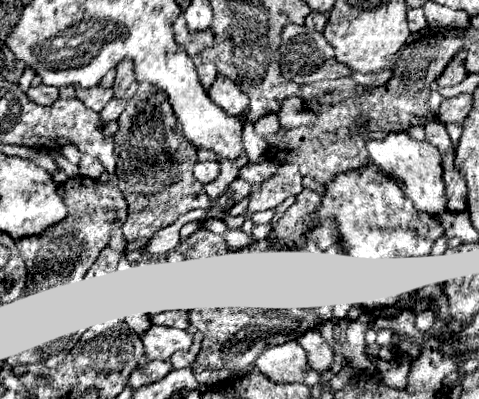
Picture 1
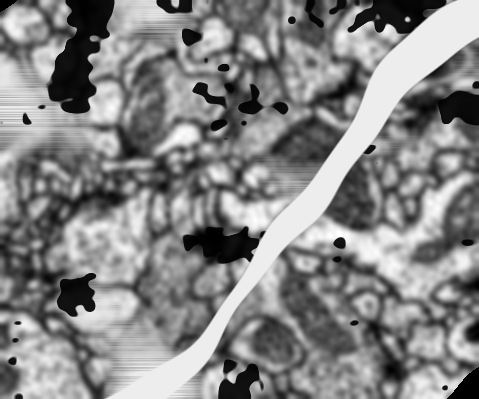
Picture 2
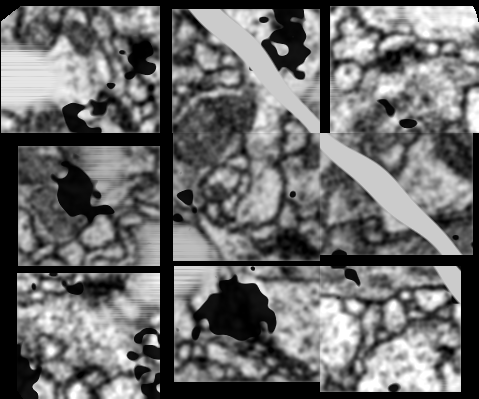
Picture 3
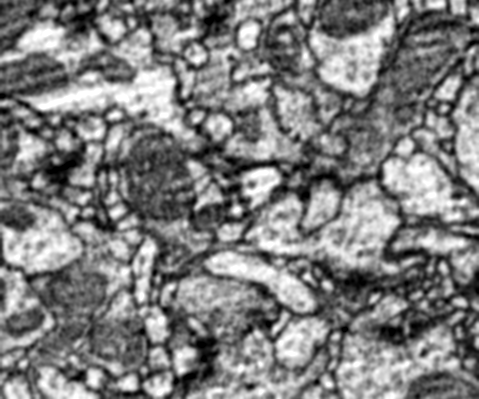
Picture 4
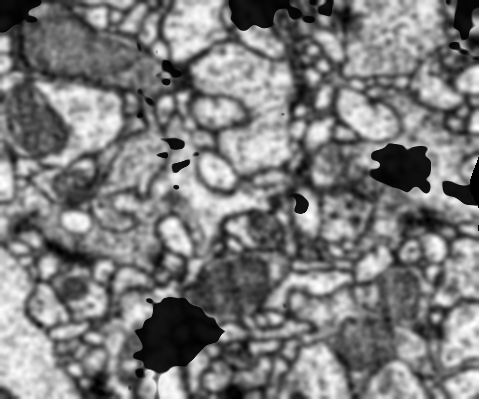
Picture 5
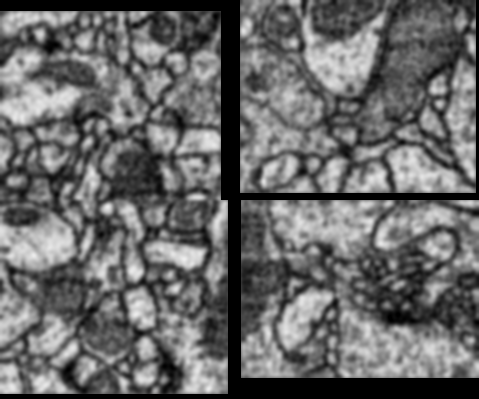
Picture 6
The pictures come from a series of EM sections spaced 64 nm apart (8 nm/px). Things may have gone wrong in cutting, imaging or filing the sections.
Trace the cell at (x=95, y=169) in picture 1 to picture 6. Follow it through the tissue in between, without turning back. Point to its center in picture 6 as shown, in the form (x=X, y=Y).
(x=39, y=195)

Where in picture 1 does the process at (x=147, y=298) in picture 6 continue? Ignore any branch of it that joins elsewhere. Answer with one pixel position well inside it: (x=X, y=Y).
(x=160, y=343)

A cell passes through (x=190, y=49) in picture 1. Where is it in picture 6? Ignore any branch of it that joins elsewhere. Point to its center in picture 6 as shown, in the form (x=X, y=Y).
(x=153, y=82)

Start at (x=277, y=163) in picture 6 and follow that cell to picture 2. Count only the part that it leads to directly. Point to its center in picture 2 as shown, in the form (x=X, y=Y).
(x=473, y=227)

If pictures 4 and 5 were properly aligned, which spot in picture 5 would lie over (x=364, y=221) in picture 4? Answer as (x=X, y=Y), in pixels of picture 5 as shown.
(x=239, y=73)

